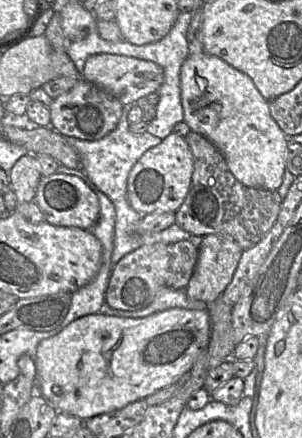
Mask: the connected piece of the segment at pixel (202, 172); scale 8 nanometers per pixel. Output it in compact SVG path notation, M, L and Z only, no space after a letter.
M190 131L185 139L193 155L193 174L189 191L175 213L175 224L200 237L228 235L243 250L253 247L276 222L283 199L277 191L241 184L229 170L223 154L203 135Z

